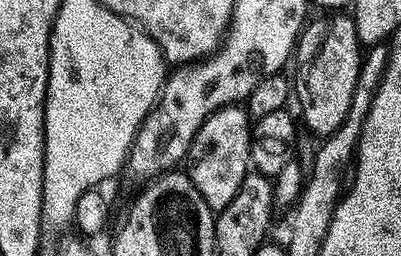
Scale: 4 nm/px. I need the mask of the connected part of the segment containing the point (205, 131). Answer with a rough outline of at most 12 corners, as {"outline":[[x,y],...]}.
{"outline":[[247,111],[210,114],[186,171],[209,208],[230,206],[250,171]]}

